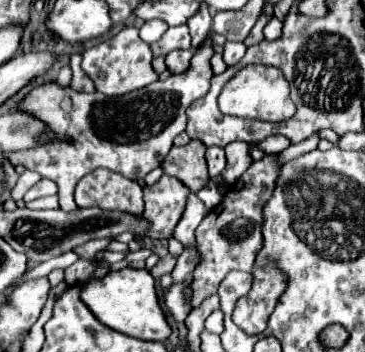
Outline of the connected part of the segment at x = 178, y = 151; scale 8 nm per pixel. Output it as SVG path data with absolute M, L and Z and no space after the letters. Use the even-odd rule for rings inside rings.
M192 139L184 147L172 147L166 159L162 159L160 167L166 175L176 177L182 181L190 191L198 191L208 181L208 167L204 159L206 147L198 143L198 139Z

